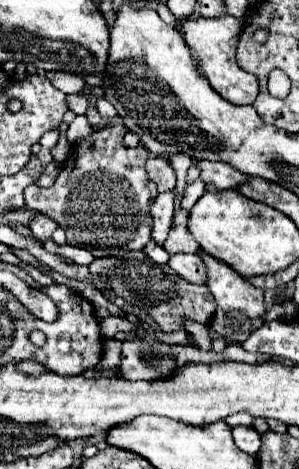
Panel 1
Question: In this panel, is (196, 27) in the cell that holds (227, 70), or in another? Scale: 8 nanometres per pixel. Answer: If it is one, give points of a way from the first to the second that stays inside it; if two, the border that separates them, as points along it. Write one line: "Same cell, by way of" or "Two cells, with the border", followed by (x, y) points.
Same cell, by way of (214, 49)

